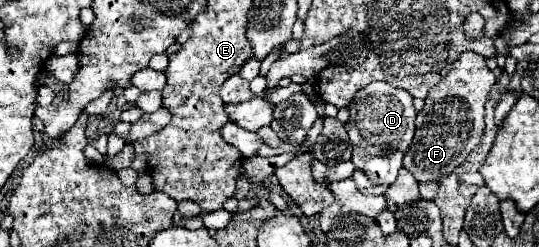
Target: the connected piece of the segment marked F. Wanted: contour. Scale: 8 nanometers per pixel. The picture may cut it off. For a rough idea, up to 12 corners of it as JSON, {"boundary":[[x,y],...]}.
{"boundary":[[464,51],[430,89],[404,157],[442,181],[484,135],[496,77]]}

